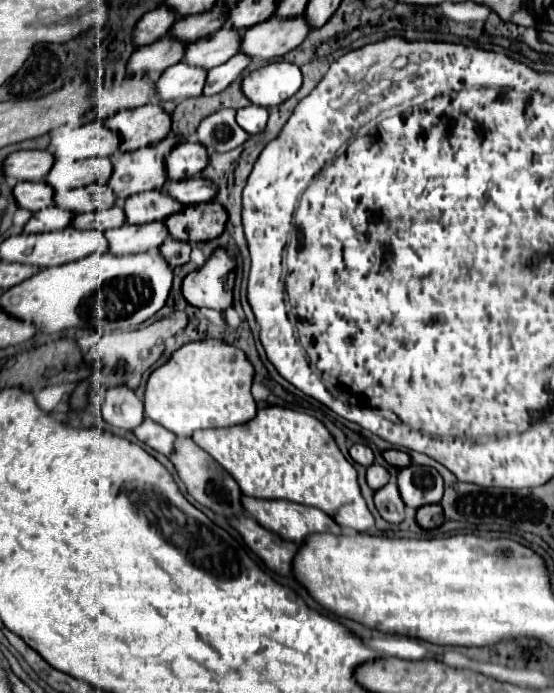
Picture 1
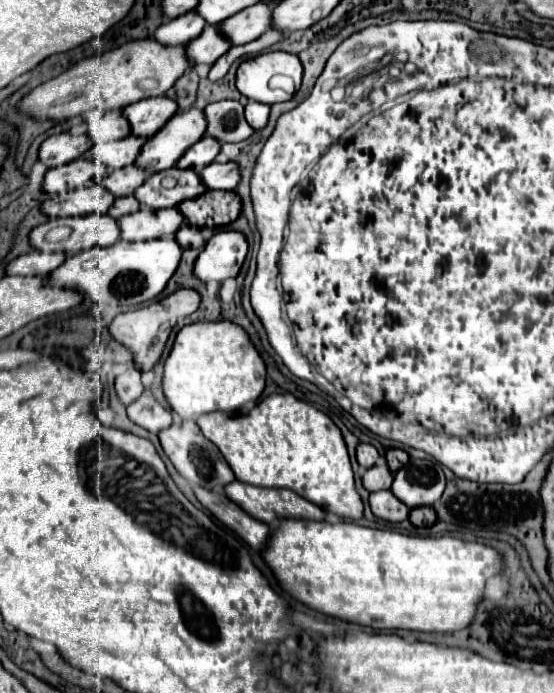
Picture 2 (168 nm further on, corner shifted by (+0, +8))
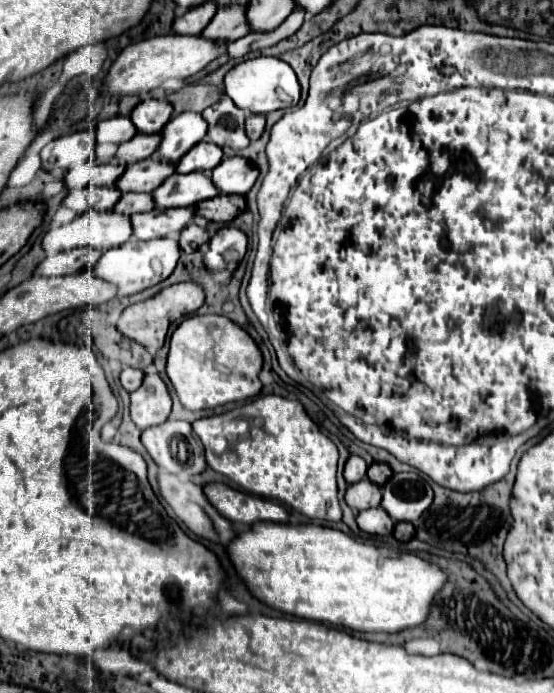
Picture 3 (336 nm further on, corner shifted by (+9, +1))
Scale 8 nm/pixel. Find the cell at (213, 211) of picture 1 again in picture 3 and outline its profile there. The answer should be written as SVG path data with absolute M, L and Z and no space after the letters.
M219 194L199 204L199 216L213 220L213 222L231 222L247 208L247 200L243 194Z

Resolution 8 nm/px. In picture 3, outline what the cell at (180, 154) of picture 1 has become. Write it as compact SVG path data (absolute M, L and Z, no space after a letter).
M199 142L195 144L179 162L177 172L189 174L189 172L211 172L219 162L223 160L223 150L211 142Z

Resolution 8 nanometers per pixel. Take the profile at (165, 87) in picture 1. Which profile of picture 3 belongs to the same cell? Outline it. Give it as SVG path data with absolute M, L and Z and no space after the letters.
M229 4L219 8L219 12L213 16L209 26L205 28L203 36L213 38L213 40L227 40L233 42L245 34L249 34L249 24L247 24L247 6L243 4Z

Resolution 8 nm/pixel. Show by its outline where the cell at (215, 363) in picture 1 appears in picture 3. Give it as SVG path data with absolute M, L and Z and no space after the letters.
M205 314L185 318L171 336L167 374L181 404L189 410L215 408L257 396L263 388L259 380L261 368L263 354L255 340L225 316Z

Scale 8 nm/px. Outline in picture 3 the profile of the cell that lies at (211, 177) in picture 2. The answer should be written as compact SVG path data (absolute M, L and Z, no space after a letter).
M243 156L225 158L213 170L213 182L223 194L247 194L259 176L257 166Z

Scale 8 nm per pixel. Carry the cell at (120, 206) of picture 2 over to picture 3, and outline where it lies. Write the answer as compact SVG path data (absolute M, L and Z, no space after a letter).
M129 192L125 194L117 204L115 204L115 212L123 212L123 214L135 214L135 212L149 212L155 208L155 200L151 194L143 194L143 192Z

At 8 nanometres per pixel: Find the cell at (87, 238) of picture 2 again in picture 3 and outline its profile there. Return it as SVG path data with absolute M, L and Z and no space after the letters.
M87 210L85 214L77 216L71 224L51 228L43 238L43 248L47 254L71 250L71 248L79 248L79 246L91 246L91 248L105 252L105 250L111 250L111 248L125 244L127 240L131 240L131 236L133 236L133 224L131 224L131 218L127 214L119 214L113 210L107 210L107 212Z

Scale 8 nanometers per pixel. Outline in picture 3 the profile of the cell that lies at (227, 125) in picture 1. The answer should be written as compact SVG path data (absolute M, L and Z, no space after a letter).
M223 98L217 104L209 106L207 110L203 110L203 118L209 124L207 140L233 152L247 148L251 142L245 134L247 114L249 112L239 110L231 98Z

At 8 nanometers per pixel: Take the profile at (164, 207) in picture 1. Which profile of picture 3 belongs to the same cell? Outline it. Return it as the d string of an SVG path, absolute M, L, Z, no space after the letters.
M173 174L155 192L153 198L159 208L195 206L203 200L215 198L219 194L217 186L207 174Z

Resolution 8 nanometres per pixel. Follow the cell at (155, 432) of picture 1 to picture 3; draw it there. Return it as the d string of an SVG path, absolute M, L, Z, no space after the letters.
M155 366L145 368L141 388L131 392L131 420L141 428L163 424L171 412L173 400L167 384L159 378Z

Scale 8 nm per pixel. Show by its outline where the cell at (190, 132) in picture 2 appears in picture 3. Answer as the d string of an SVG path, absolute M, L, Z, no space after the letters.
M183 112L175 118L171 118L161 136L163 142L153 158L177 162L183 154L187 154L197 142L201 142L207 134L207 122L197 112Z

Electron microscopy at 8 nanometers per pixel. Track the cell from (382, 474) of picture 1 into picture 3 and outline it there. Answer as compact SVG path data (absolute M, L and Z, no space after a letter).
M363 478L361 482L347 488L345 502L355 512L361 512L367 508L377 508L381 502L381 488Z

